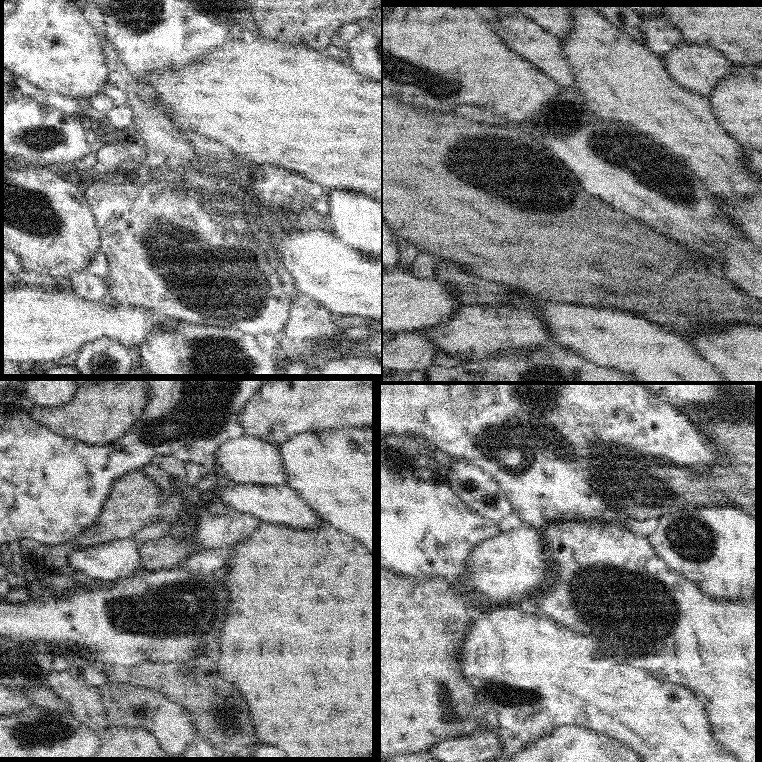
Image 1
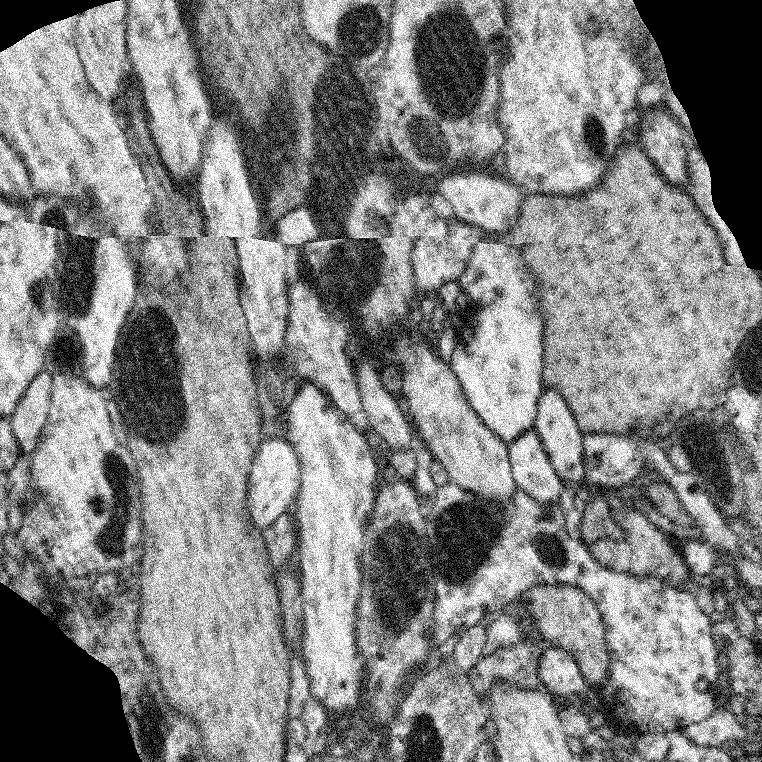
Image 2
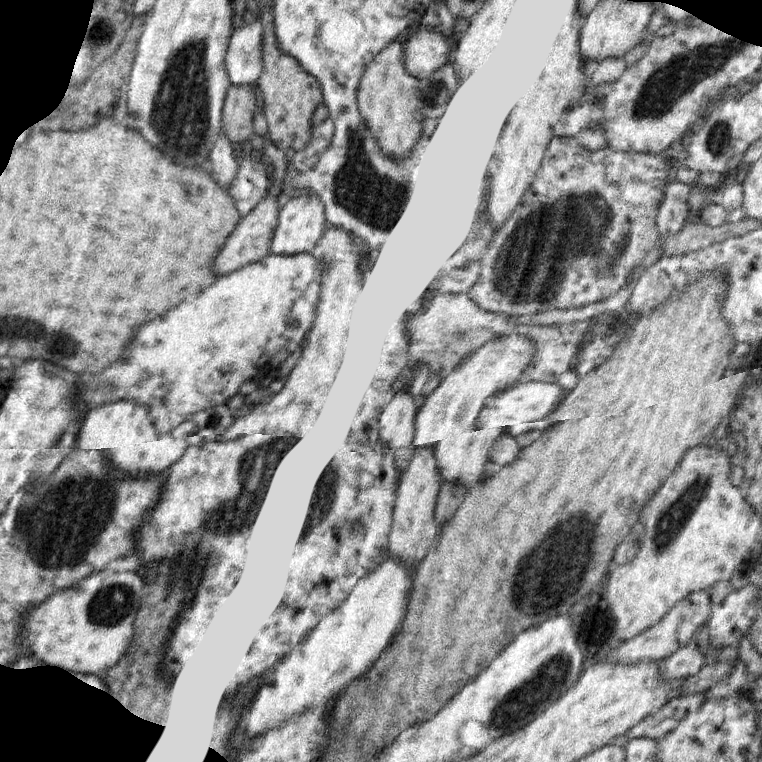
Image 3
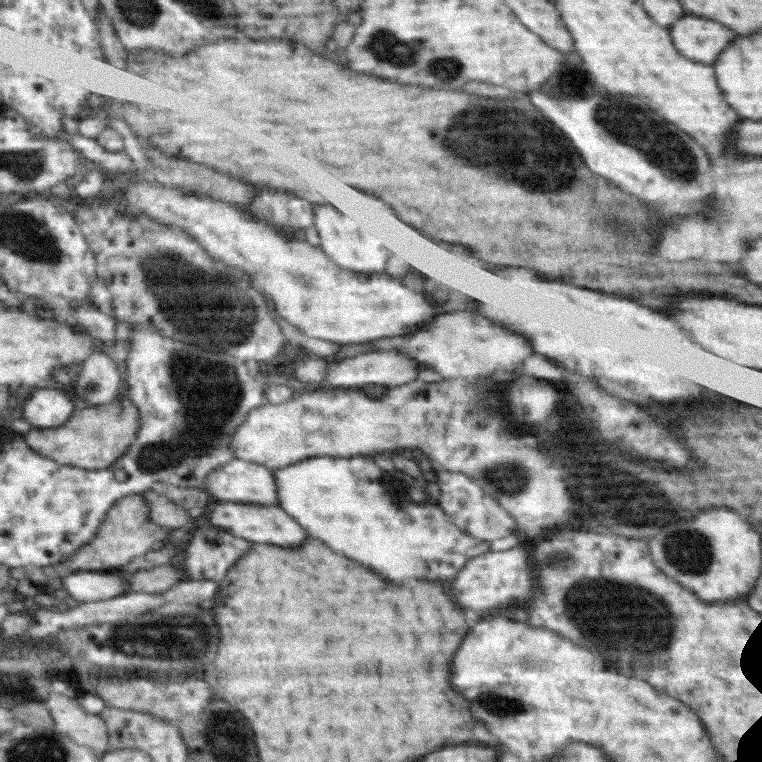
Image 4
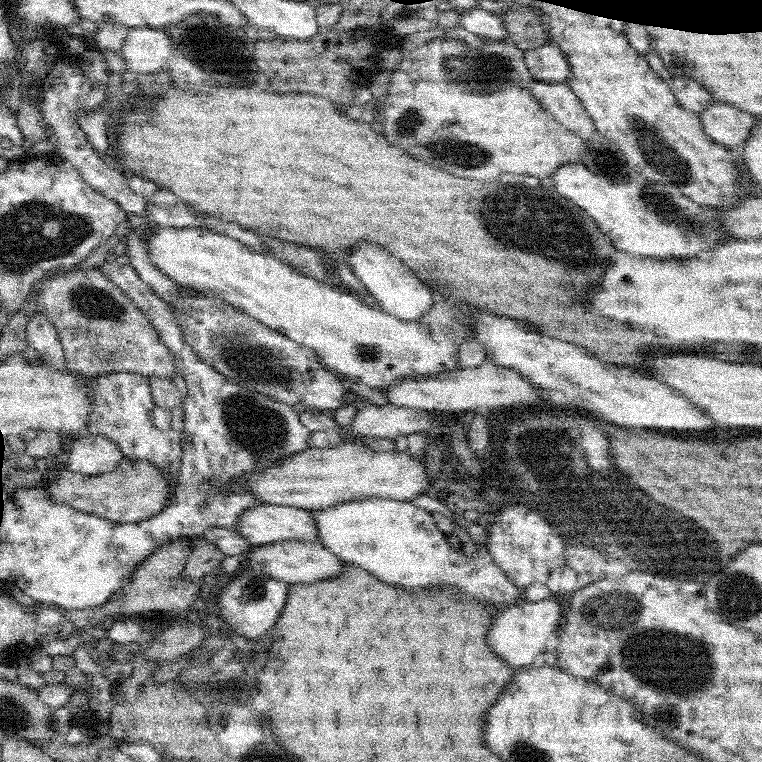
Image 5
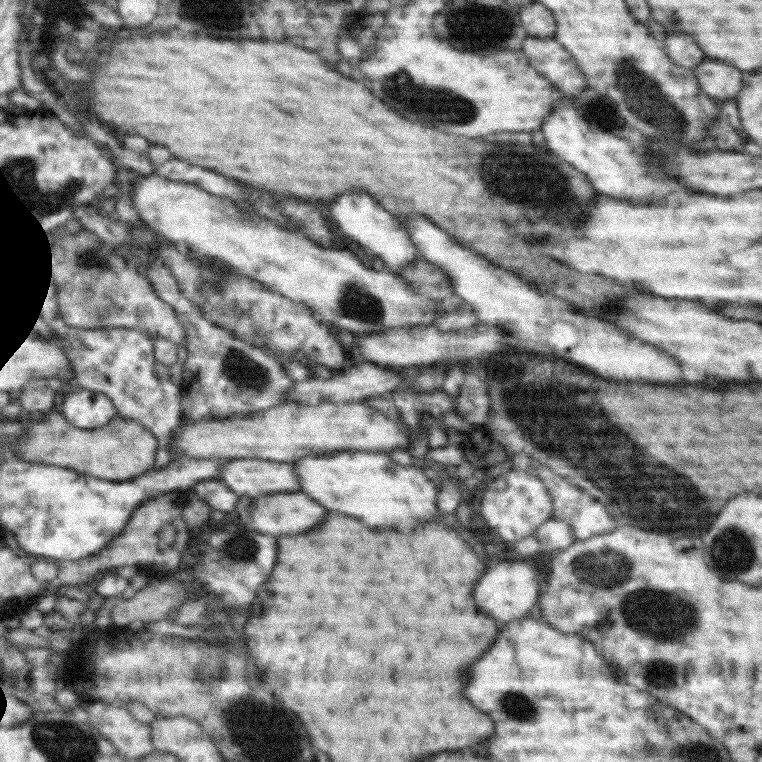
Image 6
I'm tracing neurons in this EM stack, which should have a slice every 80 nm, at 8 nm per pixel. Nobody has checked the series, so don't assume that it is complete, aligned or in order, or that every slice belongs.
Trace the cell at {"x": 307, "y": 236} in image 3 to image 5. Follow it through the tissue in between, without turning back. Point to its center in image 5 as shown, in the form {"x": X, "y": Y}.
{"x": 264, "y": 525}

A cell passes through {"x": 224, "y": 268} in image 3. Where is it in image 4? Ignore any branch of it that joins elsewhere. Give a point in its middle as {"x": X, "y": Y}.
{"x": 262, "y": 525}

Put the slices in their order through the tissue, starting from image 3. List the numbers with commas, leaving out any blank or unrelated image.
3, 1, 4, 2, 5, 6

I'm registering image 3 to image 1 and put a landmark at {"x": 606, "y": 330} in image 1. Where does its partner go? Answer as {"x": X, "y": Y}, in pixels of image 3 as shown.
{"x": 382, "y": 601}

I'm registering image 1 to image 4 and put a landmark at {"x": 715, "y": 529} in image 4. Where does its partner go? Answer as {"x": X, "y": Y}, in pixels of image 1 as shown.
{"x": 716, "y": 515}

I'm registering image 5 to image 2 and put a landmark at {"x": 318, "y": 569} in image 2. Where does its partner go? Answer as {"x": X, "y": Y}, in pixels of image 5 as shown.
{"x": 299, "y": 288}

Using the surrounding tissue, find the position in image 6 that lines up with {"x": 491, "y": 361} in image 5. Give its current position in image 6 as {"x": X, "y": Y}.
{"x": 486, "y": 315}

